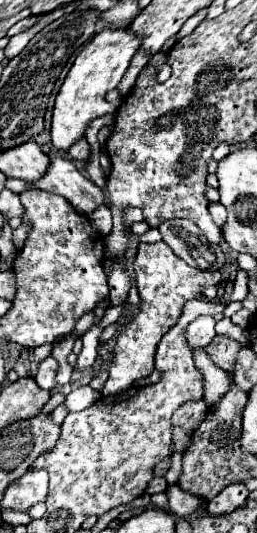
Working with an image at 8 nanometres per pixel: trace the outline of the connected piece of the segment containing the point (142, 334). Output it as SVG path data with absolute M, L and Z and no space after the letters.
M163 241L153 245L139 243L139 251L133 267L135 267L135 279L141 297L141 311L133 317L131 323L127 323L119 331L115 351L113 351L113 363L109 369L109 379L103 387L103 395L115 395L119 391L125 391L133 385L135 379L151 375L155 347L159 345L163 333L167 333L177 323L185 303L203 297L201 289L205 285L217 285L221 281L221 275L217 271L213 273L197 271L187 263L183 263L183 259L179 259Z

